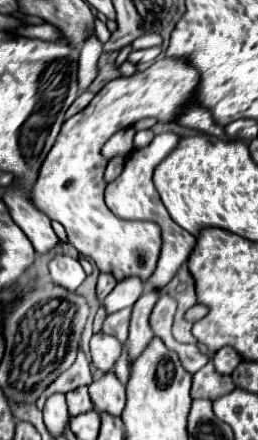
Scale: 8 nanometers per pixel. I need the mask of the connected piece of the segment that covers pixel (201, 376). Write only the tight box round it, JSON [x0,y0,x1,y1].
[191,343,235,400]

